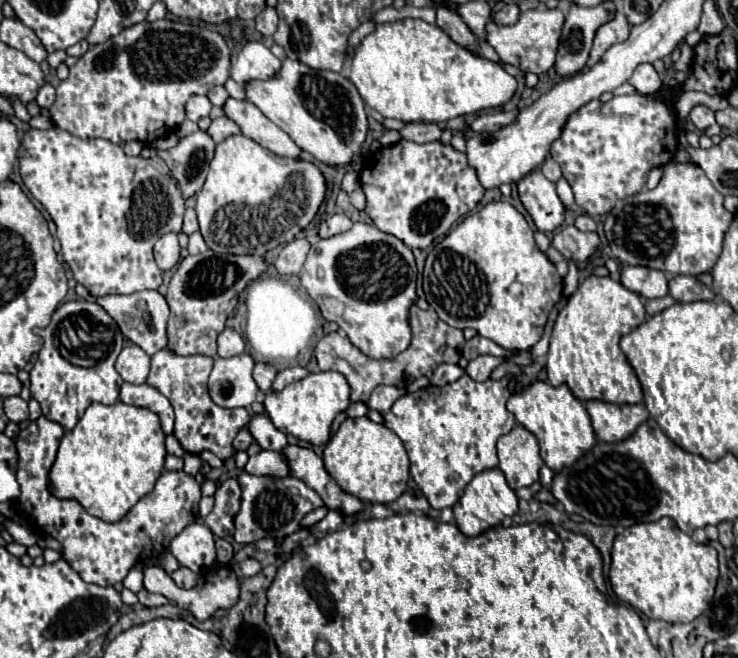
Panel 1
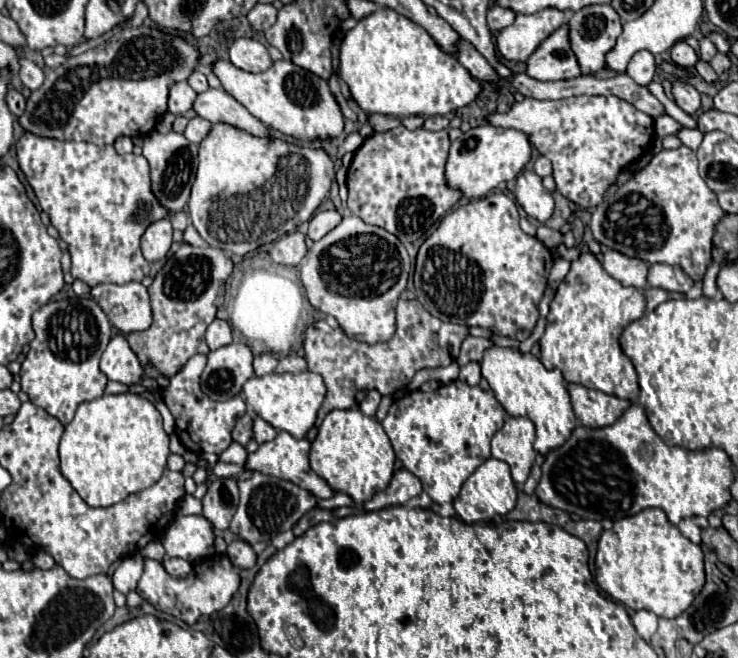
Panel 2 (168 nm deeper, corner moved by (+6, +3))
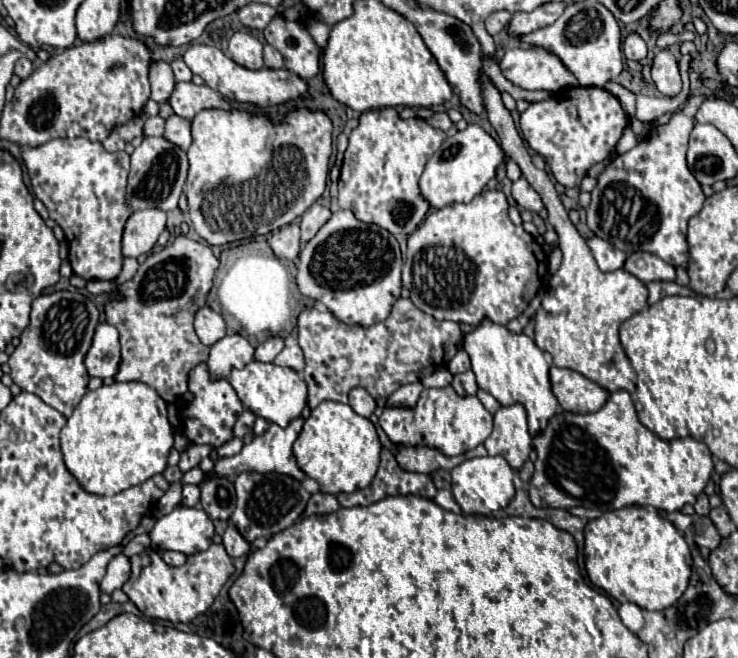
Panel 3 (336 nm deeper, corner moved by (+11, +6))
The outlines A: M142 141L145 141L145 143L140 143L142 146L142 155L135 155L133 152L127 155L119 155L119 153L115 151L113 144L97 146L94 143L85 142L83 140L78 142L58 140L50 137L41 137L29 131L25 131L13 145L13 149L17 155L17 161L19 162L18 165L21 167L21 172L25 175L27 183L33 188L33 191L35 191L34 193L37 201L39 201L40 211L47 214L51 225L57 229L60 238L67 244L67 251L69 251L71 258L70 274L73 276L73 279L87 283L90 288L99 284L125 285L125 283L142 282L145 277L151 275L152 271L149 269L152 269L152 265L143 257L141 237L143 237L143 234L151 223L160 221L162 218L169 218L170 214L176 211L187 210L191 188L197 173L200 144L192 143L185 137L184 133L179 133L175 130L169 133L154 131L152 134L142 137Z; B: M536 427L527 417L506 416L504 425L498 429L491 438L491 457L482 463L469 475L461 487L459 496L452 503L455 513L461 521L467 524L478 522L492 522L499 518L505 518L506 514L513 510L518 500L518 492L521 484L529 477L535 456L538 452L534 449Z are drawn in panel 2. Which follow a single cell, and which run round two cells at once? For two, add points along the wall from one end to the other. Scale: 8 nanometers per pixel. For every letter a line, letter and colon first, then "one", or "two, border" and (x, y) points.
A: two, border (142, 154), (148, 162), (149, 180), (153, 195), (172, 212)
B: two, border (491, 457), (502, 460), (508, 466), (510, 477), (517, 486)

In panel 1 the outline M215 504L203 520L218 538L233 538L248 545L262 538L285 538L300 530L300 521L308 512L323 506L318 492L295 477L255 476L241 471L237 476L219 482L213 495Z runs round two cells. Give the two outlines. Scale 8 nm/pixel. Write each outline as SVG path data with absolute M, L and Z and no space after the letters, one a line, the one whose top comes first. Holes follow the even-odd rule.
M241 471L237 479L242 495L239 513L234 518L233 538L243 545L262 538L284 539L301 529L299 523L308 512L324 505L318 492L295 477L255 476Z
M235 475L223 484L217 484L213 495L215 504L211 513L203 520L215 537L224 539L234 536L234 518L239 513L241 495L241 487Z

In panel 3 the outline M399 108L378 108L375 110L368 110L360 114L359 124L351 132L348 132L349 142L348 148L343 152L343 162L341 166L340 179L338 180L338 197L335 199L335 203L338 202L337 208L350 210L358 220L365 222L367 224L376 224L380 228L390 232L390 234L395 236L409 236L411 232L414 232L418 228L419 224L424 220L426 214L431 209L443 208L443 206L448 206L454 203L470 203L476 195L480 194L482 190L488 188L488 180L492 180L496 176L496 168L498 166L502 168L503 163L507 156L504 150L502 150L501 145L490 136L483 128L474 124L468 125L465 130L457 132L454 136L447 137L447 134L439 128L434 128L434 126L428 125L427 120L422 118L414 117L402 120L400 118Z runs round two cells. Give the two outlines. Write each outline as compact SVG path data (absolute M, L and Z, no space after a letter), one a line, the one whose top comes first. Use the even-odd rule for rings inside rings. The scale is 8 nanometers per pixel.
M378 108L360 114L359 124L348 132L348 148L343 152L340 179L338 180L337 208L350 210L358 220L376 224L395 236L409 236L418 228L430 210L428 202L422 198L418 182L426 167L426 162L440 148L447 134L439 128L428 125L427 120L414 117L402 120L399 108Z
M474 124L454 136L444 139L440 148L426 162L418 187L422 198L431 209L443 208L454 203L470 203L482 190L488 188L488 180L496 176L496 168L502 168L507 156L501 145L483 128Z

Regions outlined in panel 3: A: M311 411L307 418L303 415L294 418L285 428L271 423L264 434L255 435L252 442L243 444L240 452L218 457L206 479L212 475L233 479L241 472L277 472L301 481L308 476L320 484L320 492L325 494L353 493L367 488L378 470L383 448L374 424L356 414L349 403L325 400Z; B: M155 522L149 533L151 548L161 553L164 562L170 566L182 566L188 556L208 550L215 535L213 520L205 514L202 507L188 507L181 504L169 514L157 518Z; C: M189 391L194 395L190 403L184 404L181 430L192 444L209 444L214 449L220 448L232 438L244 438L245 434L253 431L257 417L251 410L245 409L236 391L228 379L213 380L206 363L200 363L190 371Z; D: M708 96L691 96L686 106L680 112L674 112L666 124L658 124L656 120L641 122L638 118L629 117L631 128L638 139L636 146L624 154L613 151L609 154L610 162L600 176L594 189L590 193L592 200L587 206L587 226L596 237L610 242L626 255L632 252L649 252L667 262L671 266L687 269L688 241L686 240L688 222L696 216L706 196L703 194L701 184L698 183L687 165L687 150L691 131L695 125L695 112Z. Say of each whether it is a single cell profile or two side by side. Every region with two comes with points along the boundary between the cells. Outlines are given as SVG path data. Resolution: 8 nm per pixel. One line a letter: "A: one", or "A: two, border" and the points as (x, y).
A: two, border (305, 419), (291, 445), (295, 462), (305, 476)
B: two, border (161, 553), (166, 550), (174, 550), (180, 551), (186, 557)
C: two, border (245, 409), (233, 423), (232, 433), (235, 436)
D: one

